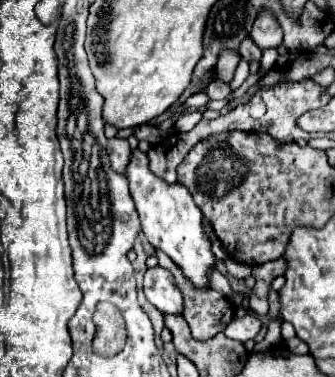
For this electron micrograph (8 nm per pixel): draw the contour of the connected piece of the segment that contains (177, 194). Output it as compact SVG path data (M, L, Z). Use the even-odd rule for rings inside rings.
M140 150L132 152L132 160L126 168L126 178L130 182L130 194L140 214L146 240L156 250L166 252L196 288L210 288L210 272L212 268L216 268L216 258L210 250L210 240L206 238L202 228L202 212L194 204L190 192L180 184L166 184L164 180L154 176L148 168L148 156Z

